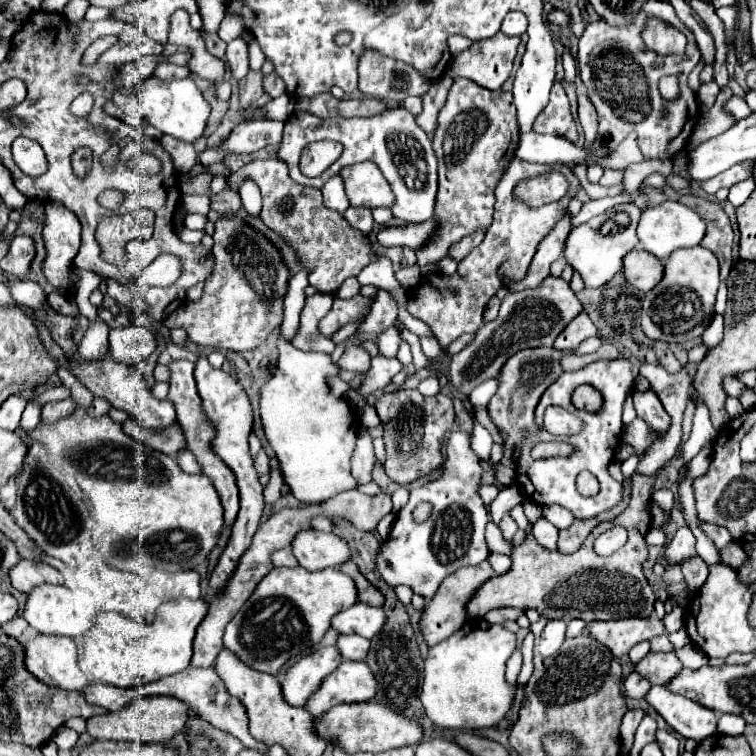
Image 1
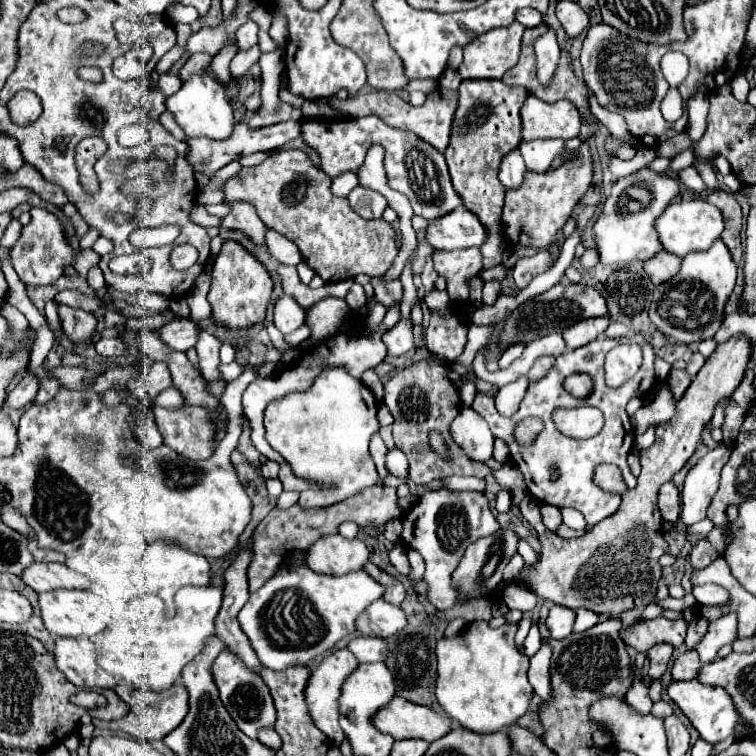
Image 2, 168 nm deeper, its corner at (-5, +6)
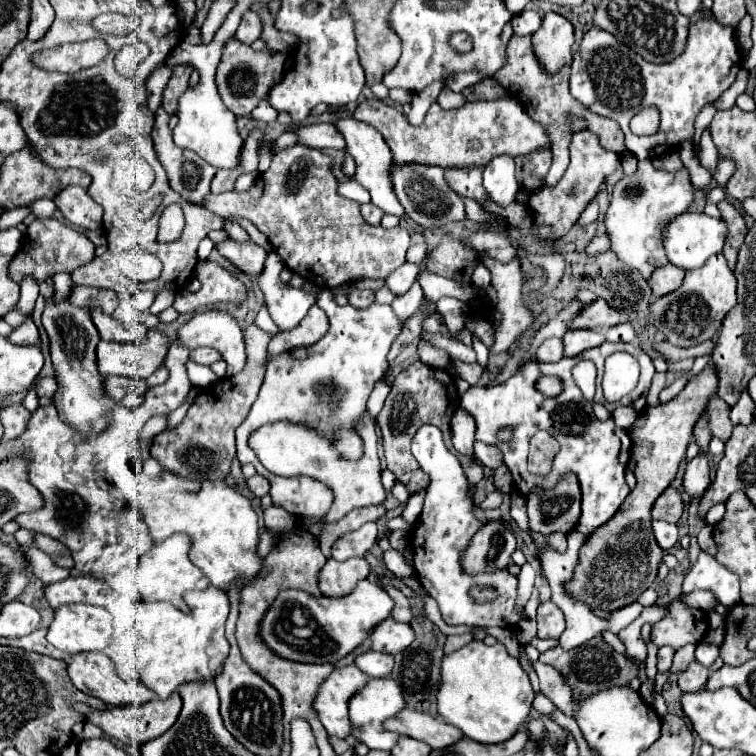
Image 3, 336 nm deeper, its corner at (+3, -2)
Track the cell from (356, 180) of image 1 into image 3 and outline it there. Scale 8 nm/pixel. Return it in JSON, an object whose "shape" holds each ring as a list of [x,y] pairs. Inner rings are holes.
{"shape":[[[337,117],[333,119],[333,125],[337,127],[337,131],[345,137],[347,141],[347,153],[355,159],[357,163],[357,173],[355,173],[355,179],[371,193],[371,203],[375,203],[379,209],[383,209],[385,213],[391,213],[391,215],[397,215],[397,217],[403,217],[403,207],[399,205],[393,189],[391,189],[391,181],[389,181],[389,167],[395,163],[393,157],[391,157],[391,151],[387,149],[385,141],[383,141],[383,135],[373,129],[371,125],[367,123],[361,123],[361,121],[355,121],[353,117]]]}

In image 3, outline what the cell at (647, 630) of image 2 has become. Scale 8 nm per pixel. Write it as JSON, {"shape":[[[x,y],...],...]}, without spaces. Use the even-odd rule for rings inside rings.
{"shape":[[[671,601],[669,615],[653,625],[651,641],[657,647],[669,645],[675,651],[687,643],[699,643],[707,629],[709,617],[705,611],[695,611],[679,601]]]}

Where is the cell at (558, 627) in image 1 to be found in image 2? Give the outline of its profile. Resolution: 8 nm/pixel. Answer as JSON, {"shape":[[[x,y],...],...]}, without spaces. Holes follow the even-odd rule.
{"shape":[[[553,605],[549,609],[549,617],[547,617],[545,625],[547,625],[553,639],[561,639],[561,637],[567,637],[571,633],[573,623],[575,623],[575,611],[573,609],[567,609],[563,605]]]}

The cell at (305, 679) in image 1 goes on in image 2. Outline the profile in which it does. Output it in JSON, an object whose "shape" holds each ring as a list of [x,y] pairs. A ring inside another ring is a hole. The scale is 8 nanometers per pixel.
{"shape":[[[341,649],[335,651],[333,655],[329,655],[309,677],[309,683],[305,687],[305,697],[307,697],[307,705],[311,711],[311,717],[317,725],[317,729],[321,729],[329,739],[333,747],[339,747],[343,741],[343,731],[339,729],[339,693],[341,693],[341,685],[343,681],[357,669],[359,661],[357,657],[349,651],[349,649]]]}

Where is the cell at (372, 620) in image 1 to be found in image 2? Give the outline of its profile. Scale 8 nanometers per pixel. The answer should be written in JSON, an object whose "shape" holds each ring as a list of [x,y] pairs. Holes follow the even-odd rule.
{"shape":[[[383,599],[371,603],[357,619],[357,629],[369,637],[391,637],[407,625],[407,617],[401,607],[395,607]]]}

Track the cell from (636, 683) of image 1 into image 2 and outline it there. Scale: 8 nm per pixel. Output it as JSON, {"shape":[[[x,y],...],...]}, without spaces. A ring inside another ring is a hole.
{"shape":[[[665,643],[663,645],[655,645],[647,653],[647,659],[649,659],[649,677],[651,679],[659,679],[665,673],[671,657],[673,657],[673,647],[671,645],[665,645]]]}

